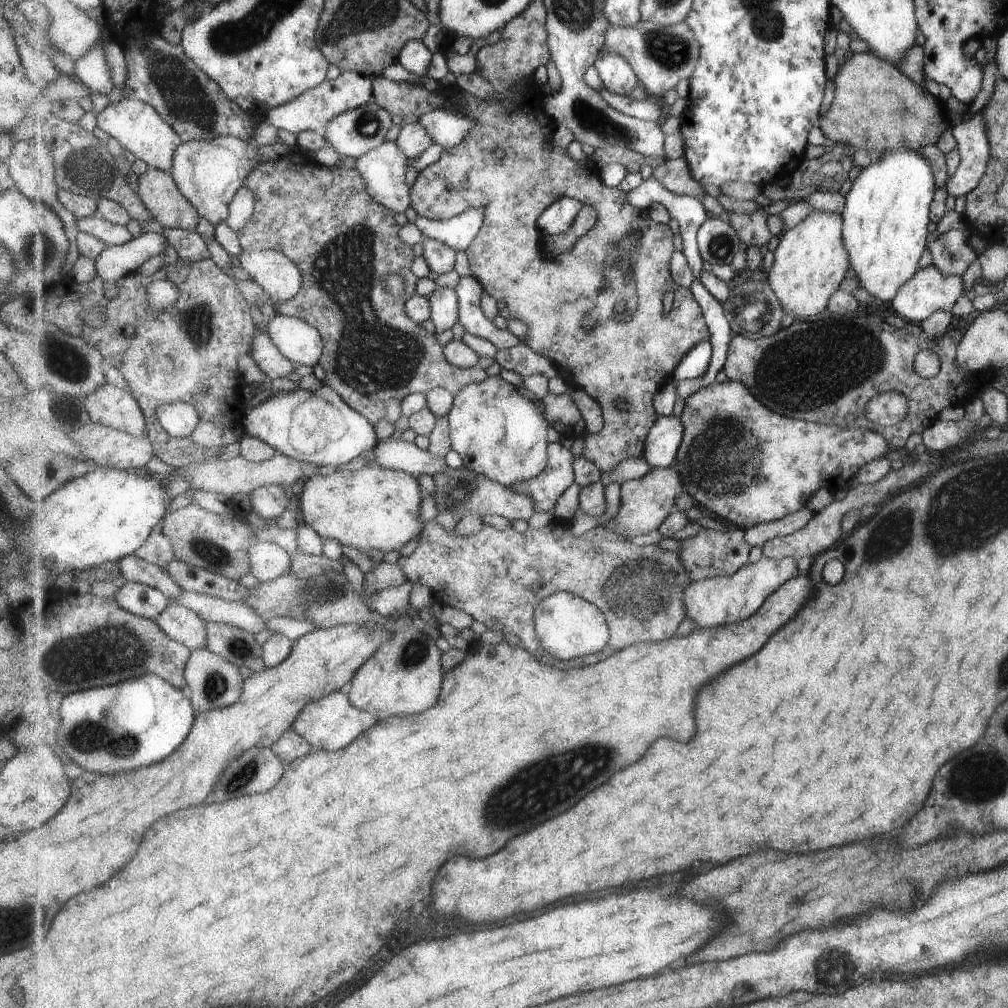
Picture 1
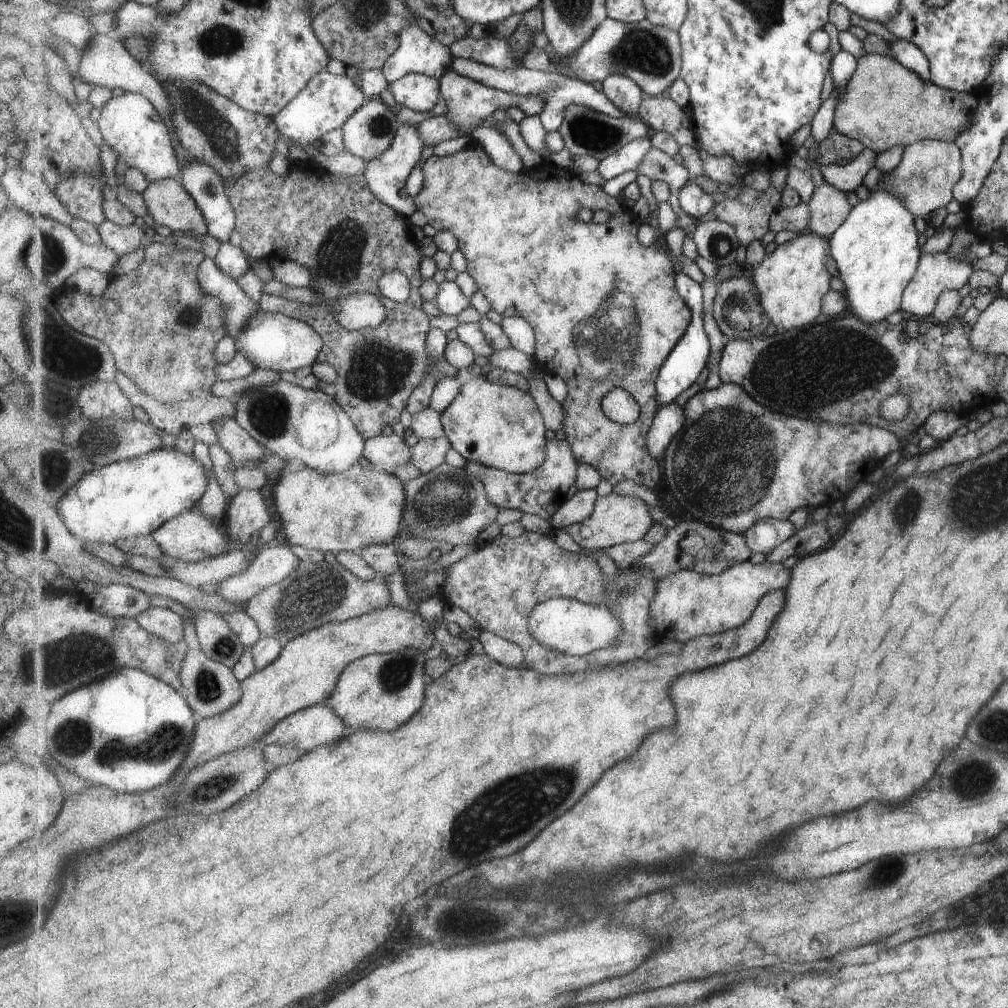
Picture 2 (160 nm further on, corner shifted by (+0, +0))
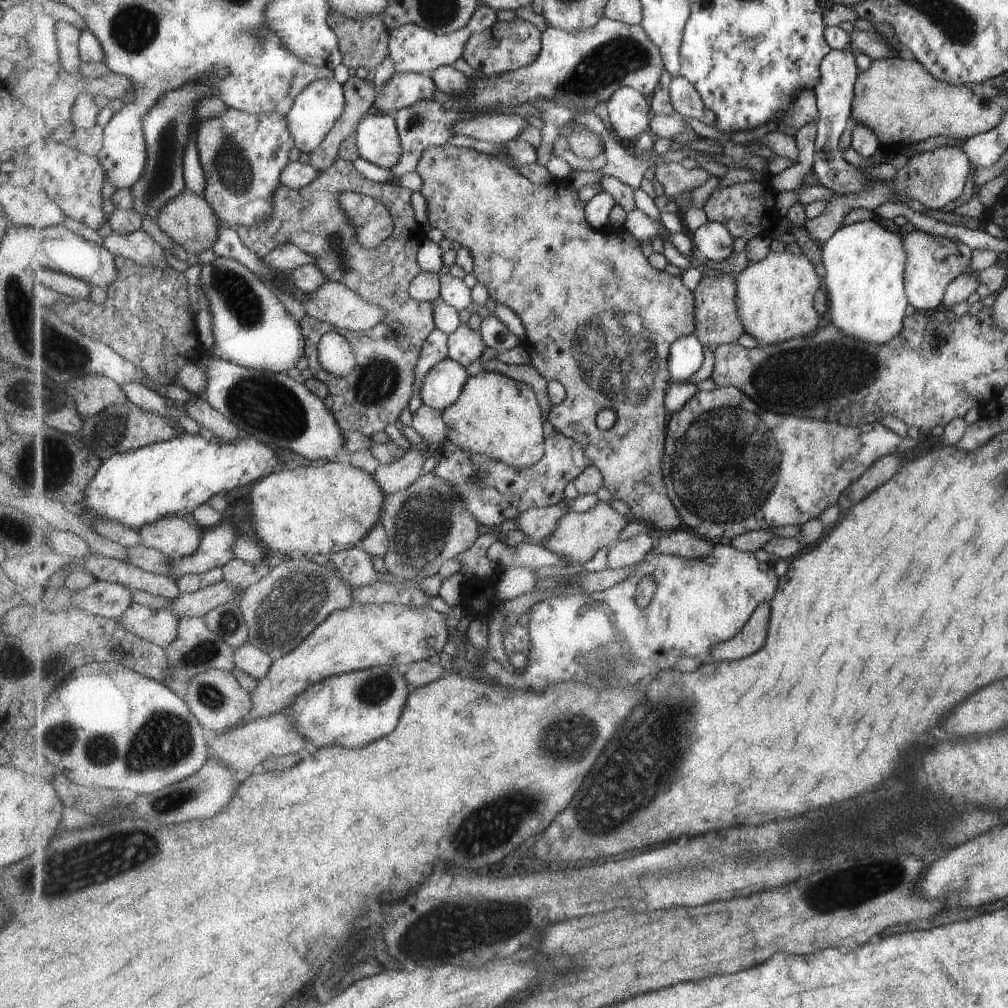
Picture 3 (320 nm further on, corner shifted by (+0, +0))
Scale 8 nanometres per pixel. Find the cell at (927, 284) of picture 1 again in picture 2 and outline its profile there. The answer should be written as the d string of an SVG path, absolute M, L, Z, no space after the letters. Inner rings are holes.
M975 238L966 248L966 253L962 257L950 257L945 251L921 253L916 264L916 270L913 271L912 279L909 280L904 290L901 310L905 317L929 318L935 310L941 292L947 289L957 290L961 288L963 284L968 282L968 276L972 274L972 265L976 260L987 256L990 252L990 244L987 244L983 239L978 240Z

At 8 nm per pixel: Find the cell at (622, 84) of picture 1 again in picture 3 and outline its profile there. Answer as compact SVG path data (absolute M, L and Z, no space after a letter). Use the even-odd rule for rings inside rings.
M621 87L607 102L614 132L623 143L634 142L650 128L653 112L649 97L631 87Z

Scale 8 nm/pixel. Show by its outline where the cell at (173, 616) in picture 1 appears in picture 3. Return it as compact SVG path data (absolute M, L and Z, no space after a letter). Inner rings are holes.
M133 603L119 618L123 626L143 640L168 647L179 634L180 618L171 610Z

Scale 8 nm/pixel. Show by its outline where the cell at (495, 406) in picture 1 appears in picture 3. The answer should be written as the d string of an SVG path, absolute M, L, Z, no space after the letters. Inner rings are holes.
M495 371L470 376L461 396L444 411L447 441L471 452L487 453L514 467L537 464L546 453L543 408L536 390Z

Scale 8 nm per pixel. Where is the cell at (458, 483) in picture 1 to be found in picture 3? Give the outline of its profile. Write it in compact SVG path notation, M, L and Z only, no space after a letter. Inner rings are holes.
M432 472L421 475L409 488L389 496L385 502L381 516L385 516L390 545L383 560L397 580L439 574L449 559L469 550L479 538L480 521L458 498L452 484Z

